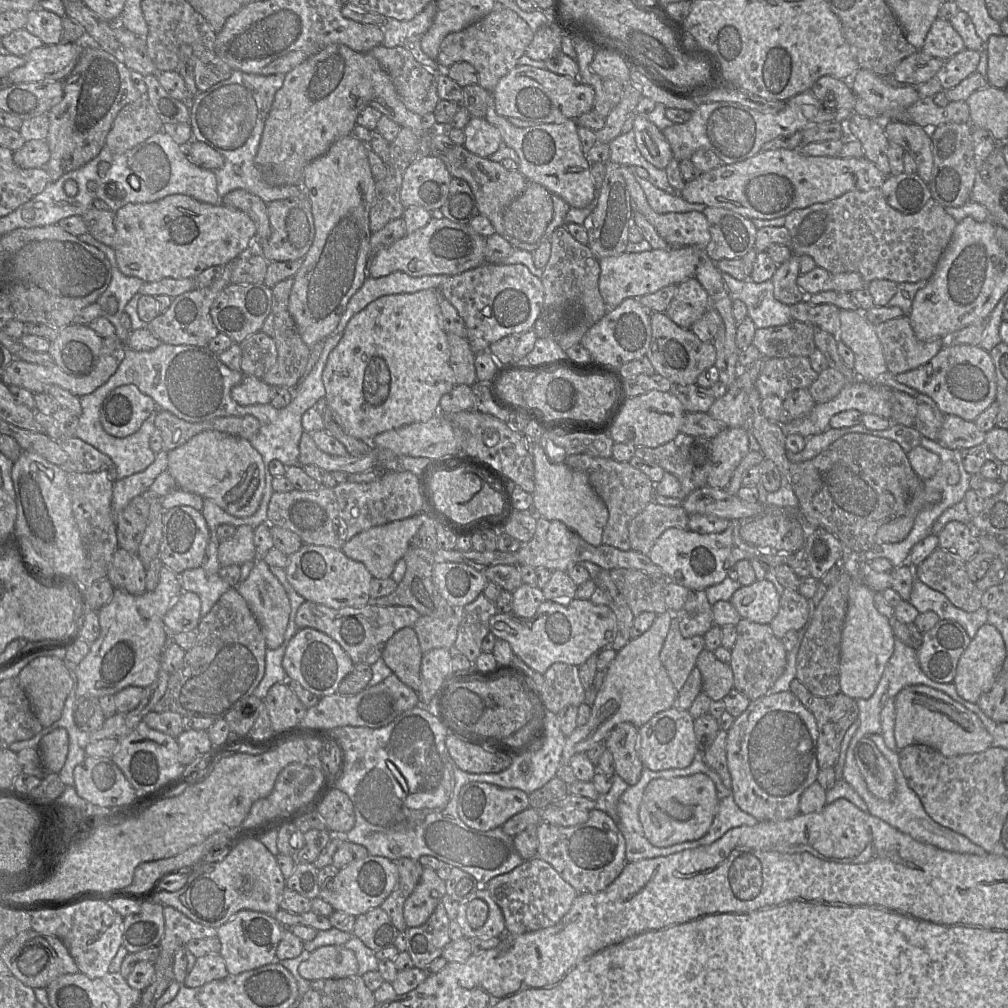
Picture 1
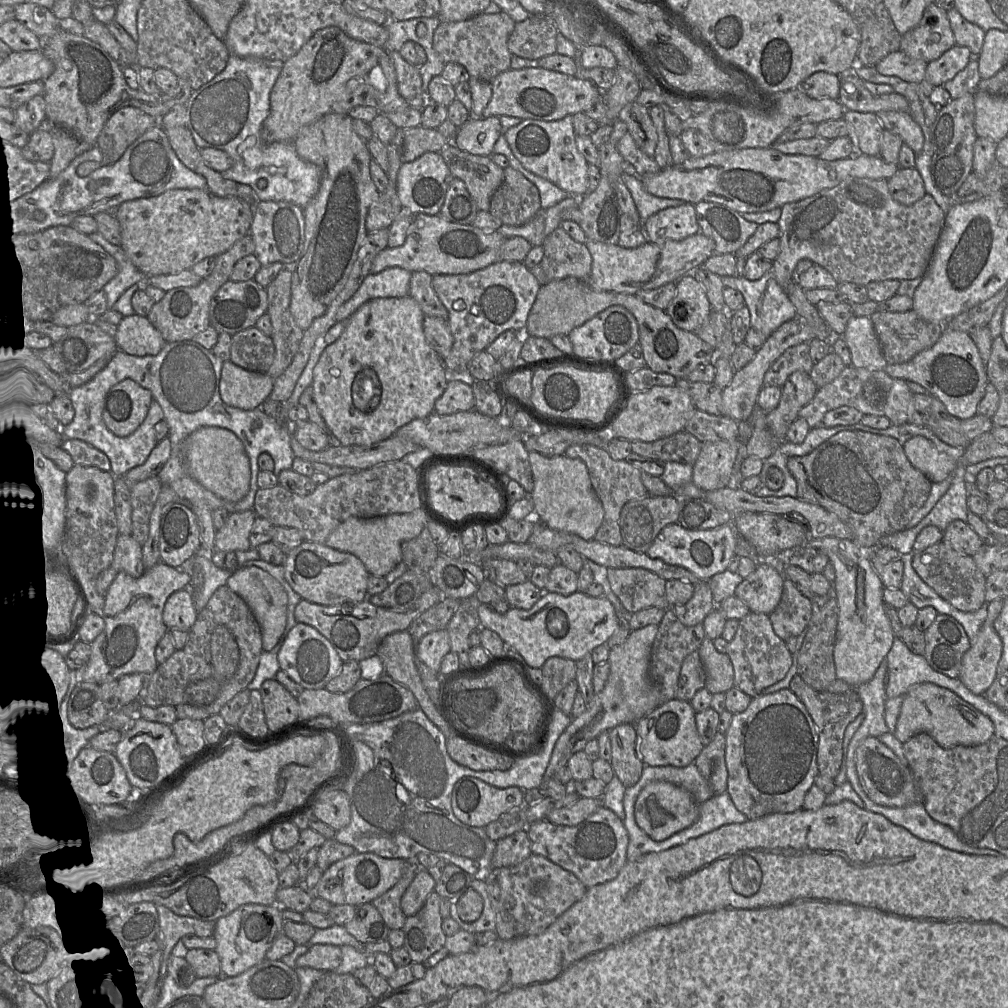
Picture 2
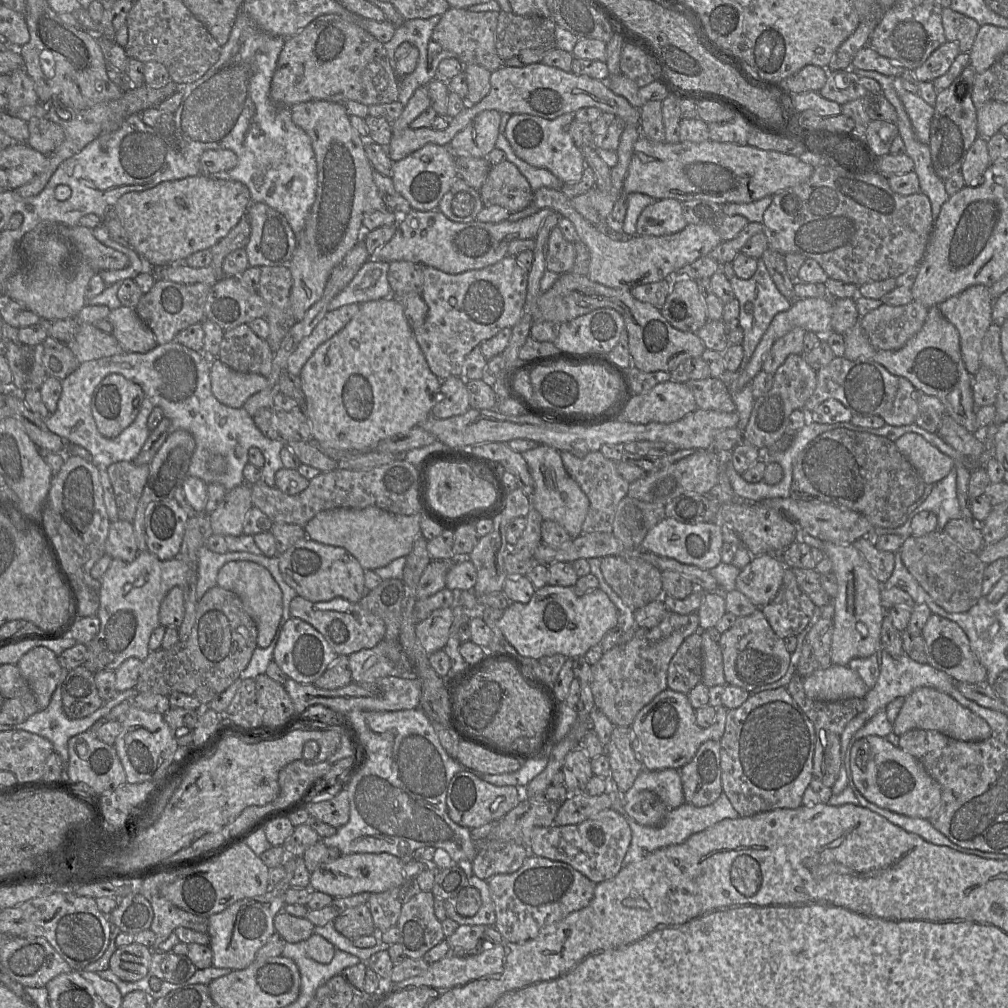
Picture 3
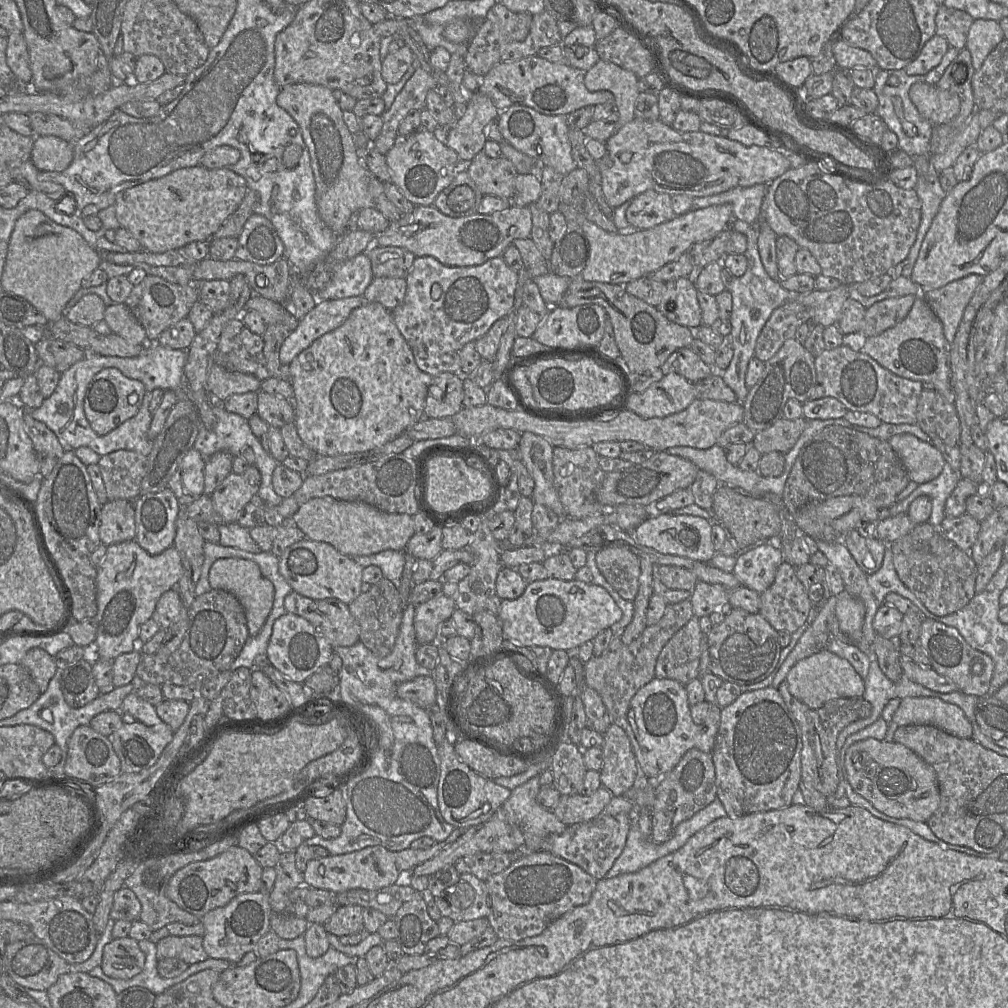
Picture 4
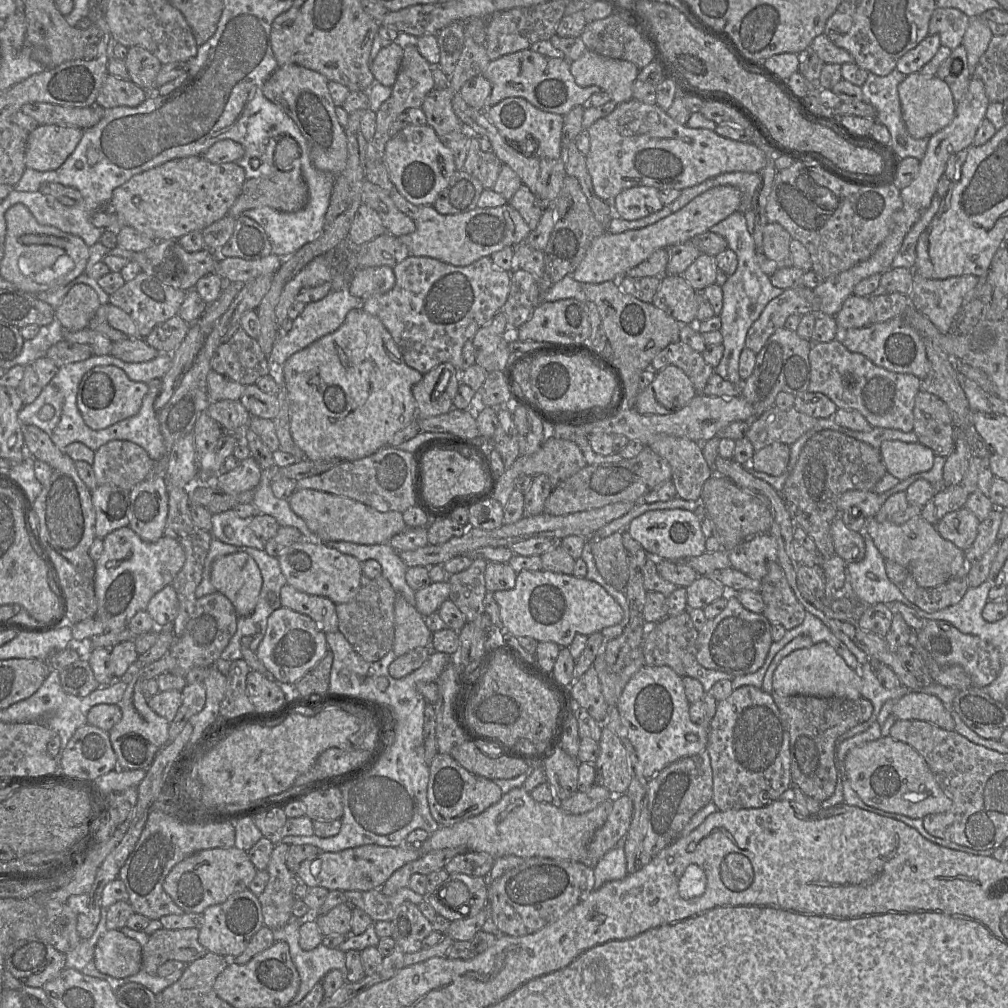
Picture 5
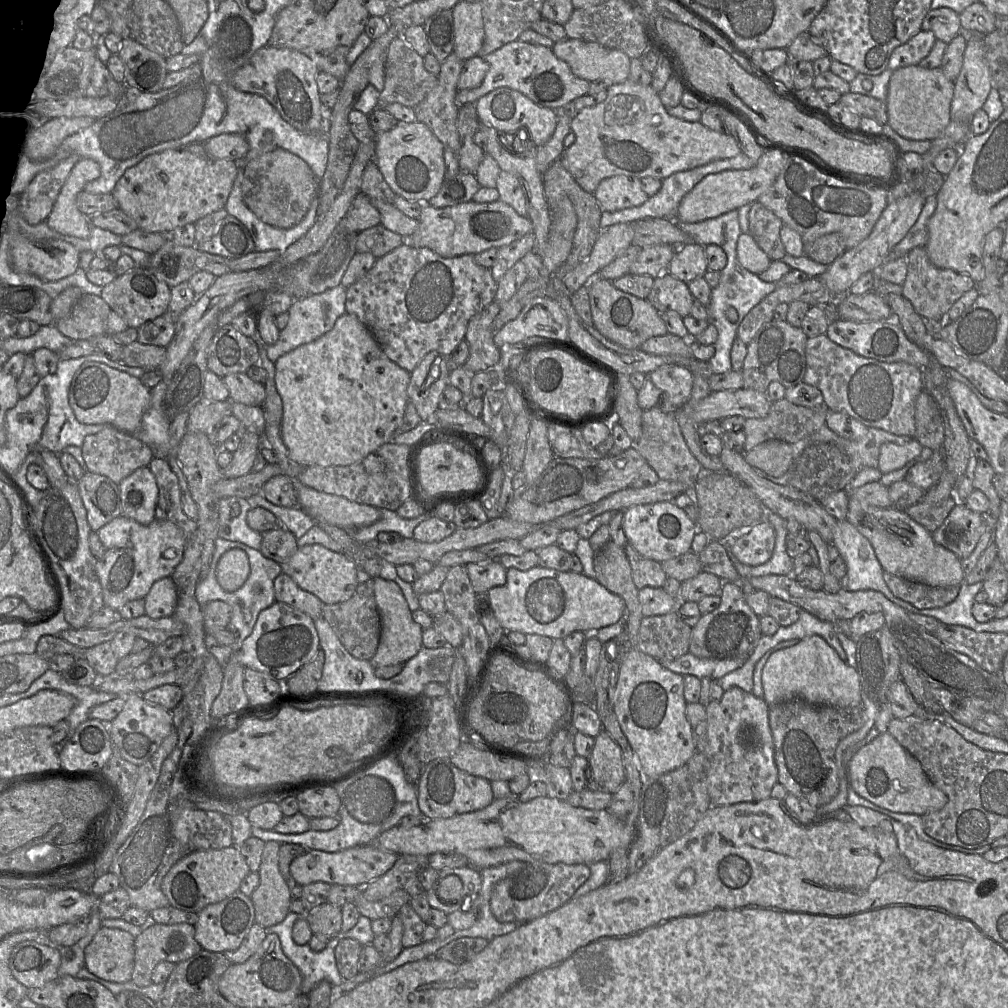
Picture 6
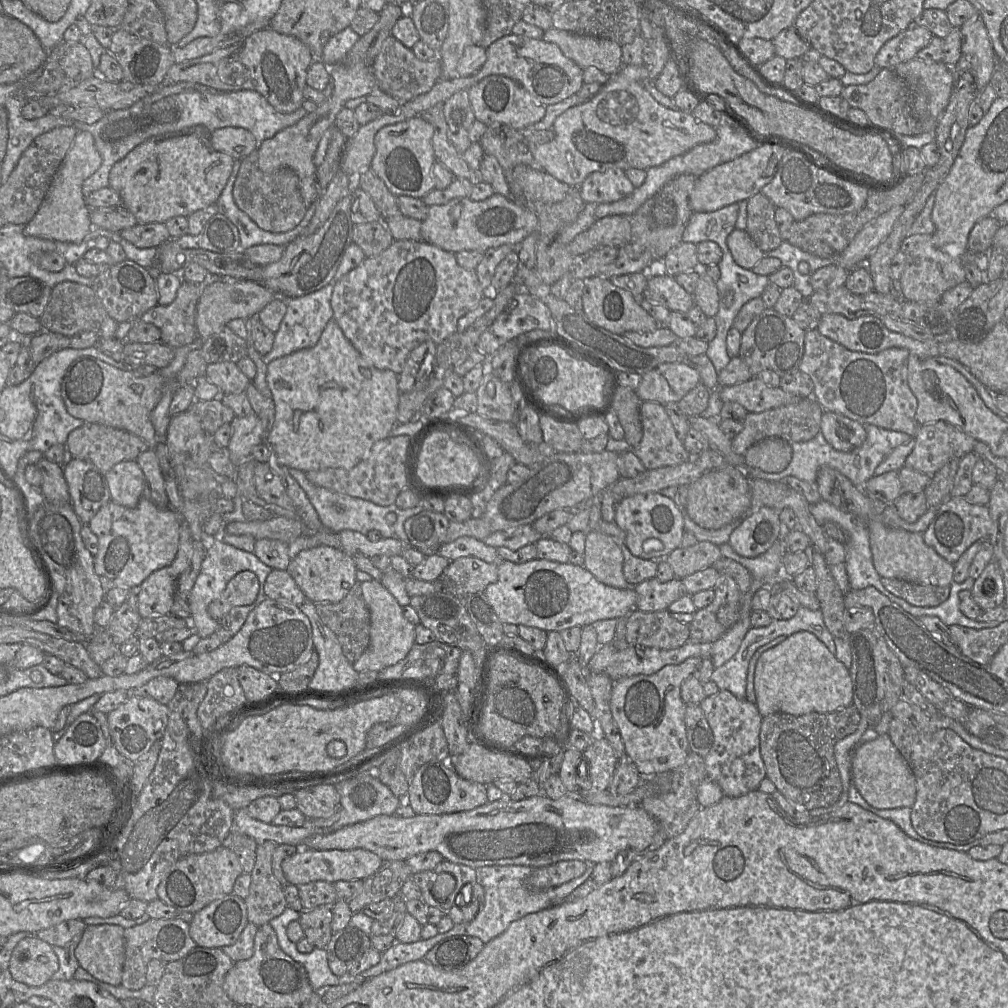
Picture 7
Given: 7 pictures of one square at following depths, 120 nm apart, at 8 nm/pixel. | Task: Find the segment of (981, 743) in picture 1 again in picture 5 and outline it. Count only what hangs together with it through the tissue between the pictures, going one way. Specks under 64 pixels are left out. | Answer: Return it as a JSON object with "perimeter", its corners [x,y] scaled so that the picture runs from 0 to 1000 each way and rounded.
{"perimeter":[[[905,686],[889,694],[885,708],[891,714],[915,714],[946,725],[947,716],[935,695],[914,686]]]}

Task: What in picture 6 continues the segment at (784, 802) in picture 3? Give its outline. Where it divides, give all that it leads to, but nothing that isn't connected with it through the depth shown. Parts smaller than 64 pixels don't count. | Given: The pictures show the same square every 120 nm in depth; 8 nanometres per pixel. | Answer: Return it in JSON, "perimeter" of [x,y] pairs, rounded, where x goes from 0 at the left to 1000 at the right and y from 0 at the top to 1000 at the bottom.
{"perimeter":[[[726,682],[718,686],[716,691],[712,694],[705,694],[700,700],[701,712],[701,740],[696,746],[702,755],[701,766],[701,786],[706,800],[719,800],[735,796],[752,796],[761,793],[765,789],[767,780],[772,776],[772,765],[768,754],[768,740],[765,723],[763,720],[763,699],[757,692],[748,690],[745,687],[740,687],[733,682]]]}

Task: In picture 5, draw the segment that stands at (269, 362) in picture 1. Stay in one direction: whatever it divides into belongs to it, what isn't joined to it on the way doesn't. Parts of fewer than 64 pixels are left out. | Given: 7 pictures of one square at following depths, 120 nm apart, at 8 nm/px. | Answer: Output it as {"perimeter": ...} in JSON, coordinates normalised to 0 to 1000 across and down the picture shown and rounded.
{"perimeter":[[[236,320],[230,323],[218,336],[208,359],[209,366],[224,375],[243,383],[267,371],[266,358],[255,336],[249,335]]]}

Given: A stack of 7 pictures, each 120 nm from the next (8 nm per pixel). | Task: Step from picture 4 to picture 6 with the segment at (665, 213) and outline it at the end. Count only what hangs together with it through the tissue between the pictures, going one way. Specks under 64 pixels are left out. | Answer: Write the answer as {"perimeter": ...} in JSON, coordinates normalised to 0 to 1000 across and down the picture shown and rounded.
{"perimeter":[[[608,175],[595,181],[589,195],[598,209],[610,210],[638,203],[644,196],[635,178],[626,175]]]}

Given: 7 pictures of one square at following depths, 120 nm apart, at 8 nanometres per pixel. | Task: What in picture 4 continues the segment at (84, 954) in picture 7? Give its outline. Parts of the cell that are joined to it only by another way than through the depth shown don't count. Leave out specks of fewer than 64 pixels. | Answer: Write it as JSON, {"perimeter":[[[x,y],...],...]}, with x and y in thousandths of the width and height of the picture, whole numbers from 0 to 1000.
{"perimeter":[[[126,929],[104,938],[100,960],[110,970],[127,972],[141,964],[144,951],[137,934]]]}

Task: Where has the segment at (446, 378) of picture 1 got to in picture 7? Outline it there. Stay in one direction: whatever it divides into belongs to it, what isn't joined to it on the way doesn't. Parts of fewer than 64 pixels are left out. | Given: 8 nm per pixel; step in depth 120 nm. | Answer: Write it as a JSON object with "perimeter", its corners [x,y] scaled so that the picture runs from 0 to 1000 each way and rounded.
{"perimeter":[[[330,315],[324,320],[312,344],[267,360],[264,376],[270,390],[273,415],[261,439],[272,447],[276,458],[286,465],[301,468],[349,465],[364,452],[374,438],[386,434],[389,426],[395,421],[396,372],[388,367],[374,366],[361,356]]]}

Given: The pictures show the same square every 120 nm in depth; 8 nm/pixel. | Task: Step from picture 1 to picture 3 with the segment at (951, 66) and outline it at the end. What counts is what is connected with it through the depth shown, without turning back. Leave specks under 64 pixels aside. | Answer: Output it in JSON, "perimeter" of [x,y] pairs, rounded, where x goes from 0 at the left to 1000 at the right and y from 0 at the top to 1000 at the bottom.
{"perimeter":[[[938,41],[926,51],[914,65],[904,70],[905,74],[911,80],[926,81],[941,69],[952,52],[948,43]]]}

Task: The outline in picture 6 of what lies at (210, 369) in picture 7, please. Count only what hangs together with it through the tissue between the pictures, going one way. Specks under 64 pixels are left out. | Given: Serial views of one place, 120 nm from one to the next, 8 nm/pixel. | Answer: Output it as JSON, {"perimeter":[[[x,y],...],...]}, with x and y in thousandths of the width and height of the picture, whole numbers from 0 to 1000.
{"perimeter":[[[240,370],[228,371],[220,376],[227,387],[229,399],[260,404],[264,393],[262,382]]]}

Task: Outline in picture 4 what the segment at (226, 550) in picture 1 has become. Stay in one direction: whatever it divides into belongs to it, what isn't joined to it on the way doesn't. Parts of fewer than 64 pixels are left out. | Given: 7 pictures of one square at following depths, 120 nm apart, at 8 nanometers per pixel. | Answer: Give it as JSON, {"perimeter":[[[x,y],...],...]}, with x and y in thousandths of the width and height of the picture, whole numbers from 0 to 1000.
{"perimeter":[[[248,461],[241,469],[229,468],[209,491],[213,507],[223,519],[236,516],[237,508],[255,490],[259,470],[253,461]]]}

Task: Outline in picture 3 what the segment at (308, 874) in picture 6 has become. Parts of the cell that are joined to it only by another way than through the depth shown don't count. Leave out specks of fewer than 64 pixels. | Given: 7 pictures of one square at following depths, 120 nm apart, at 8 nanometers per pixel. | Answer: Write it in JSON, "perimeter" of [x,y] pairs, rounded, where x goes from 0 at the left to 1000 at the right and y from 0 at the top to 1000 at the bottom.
{"perimeter":[[[433,842],[428,855],[418,855],[410,851],[396,851],[386,846],[352,846],[337,848],[335,851],[318,857],[308,869],[308,882],[323,886],[330,891],[345,890],[356,886],[379,886],[384,883],[397,880],[402,881],[404,877],[410,875],[412,870],[422,861],[422,856],[429,856],[436,862],[442,862],[453,858],[446,848],[439,842]]]}

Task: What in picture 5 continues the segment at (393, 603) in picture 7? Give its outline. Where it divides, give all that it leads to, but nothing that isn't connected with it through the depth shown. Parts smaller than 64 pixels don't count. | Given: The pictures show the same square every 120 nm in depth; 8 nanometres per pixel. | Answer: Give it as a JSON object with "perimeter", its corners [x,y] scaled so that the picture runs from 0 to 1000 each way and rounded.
{"perimeter":[[[395,588],[391,599],[391,616],[392,631],[389,646],[394,652],[412,643],[427,640],[429,627],[423,621],[421,612]]]}

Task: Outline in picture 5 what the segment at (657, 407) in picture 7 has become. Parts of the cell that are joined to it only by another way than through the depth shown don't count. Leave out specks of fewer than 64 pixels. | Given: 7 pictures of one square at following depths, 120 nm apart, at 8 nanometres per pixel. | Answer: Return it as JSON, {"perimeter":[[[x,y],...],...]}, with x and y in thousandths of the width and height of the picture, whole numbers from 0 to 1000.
{"perimeter":[[[661,433],[639,442],[643,442],[664,459],[666,477],[670,481],[673,493],[688,497],[694,495],[698,479],[707,471],[707,464],[697,452],[695,439],[679,434]]]}

